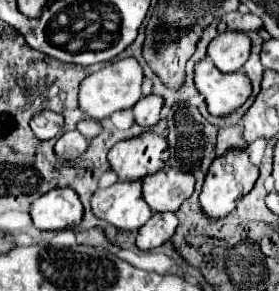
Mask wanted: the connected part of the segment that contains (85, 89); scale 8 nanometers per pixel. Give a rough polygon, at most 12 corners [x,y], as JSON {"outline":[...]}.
{"outline":[[120,59],[80,83],[80,109],[100,121],[142,97],[142,67]]}

